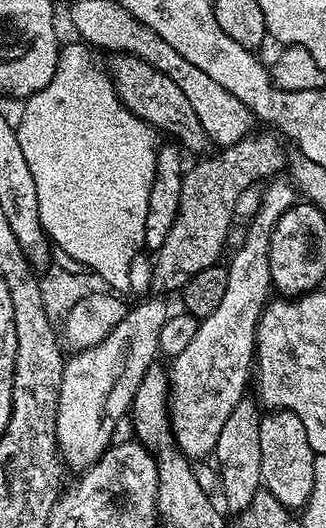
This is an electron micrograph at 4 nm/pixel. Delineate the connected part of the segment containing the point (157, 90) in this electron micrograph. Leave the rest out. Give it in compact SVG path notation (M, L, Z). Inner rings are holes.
M117 55L110 74L120 100L136 117L162 132L172 132L177 143L187 152L196 156L205 153L210 146L209 138L202 128L189 100L168 75L160 72L143 58L131 55Z

